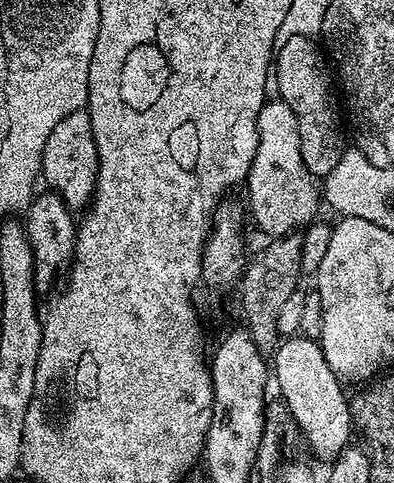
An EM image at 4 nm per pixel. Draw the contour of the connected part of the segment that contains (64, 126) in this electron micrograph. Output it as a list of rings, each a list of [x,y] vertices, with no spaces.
[[[77,109],[72,111],[72,115],[64,115],[64,119],[52,127],[52,135],[48,135],[48,143],[44,143],[40,177],[43,182],[46,180],[50,184],[47,186],[53,192],[61,195],[71,211],[82,211],[89,206],[98,178],[98,152],[96,139],[92,135],[92,119],[86,109]]]

